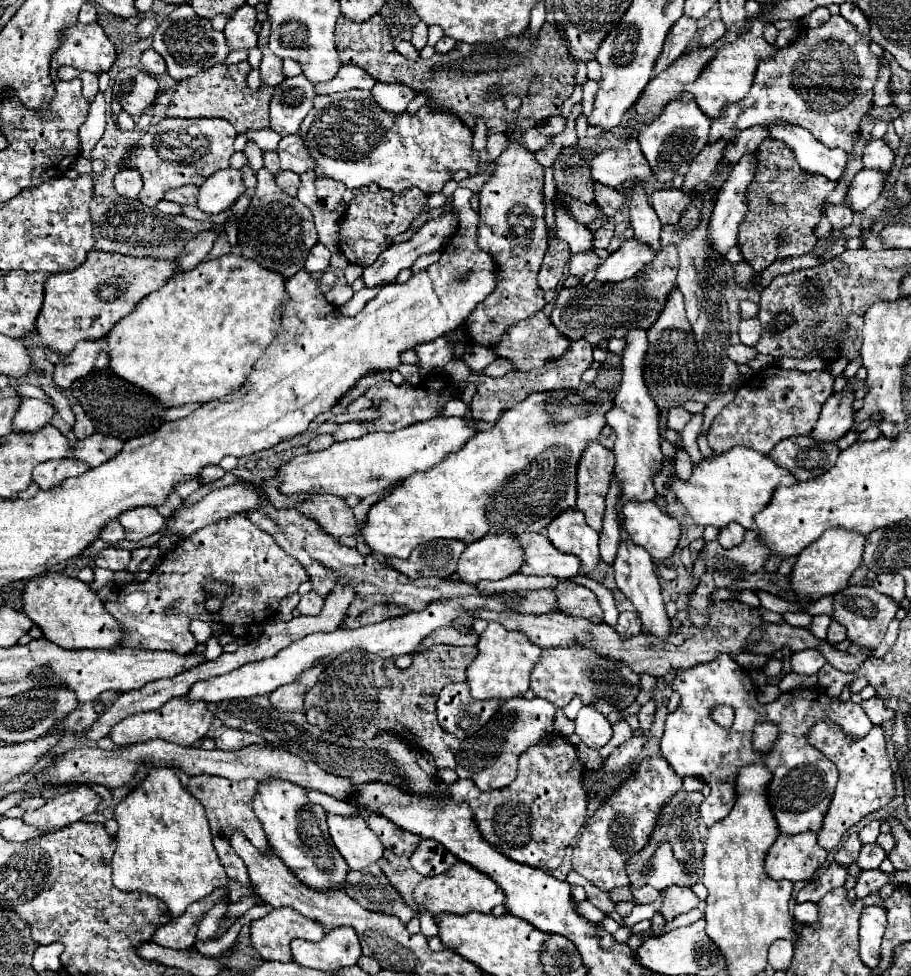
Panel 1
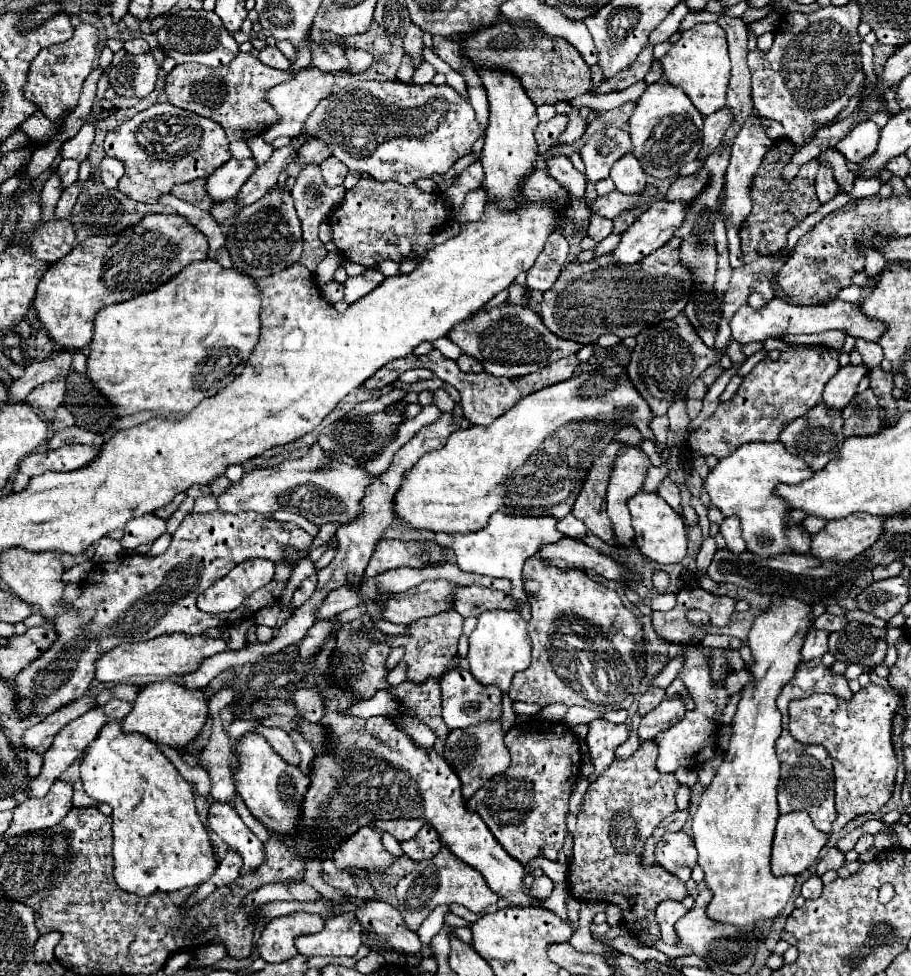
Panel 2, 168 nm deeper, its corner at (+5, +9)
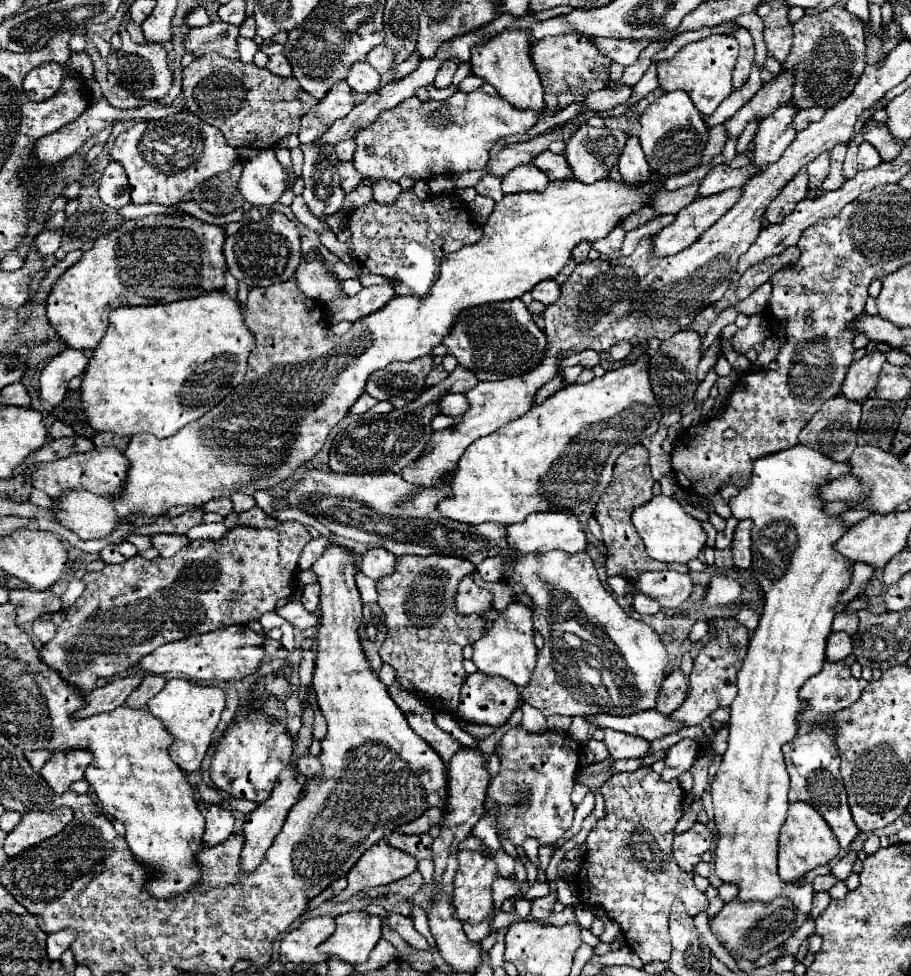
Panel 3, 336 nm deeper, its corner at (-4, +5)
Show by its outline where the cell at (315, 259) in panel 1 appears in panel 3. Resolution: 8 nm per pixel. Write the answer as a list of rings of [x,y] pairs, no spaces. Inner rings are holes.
[[[300,145],[304,151],[302,197],[316,217],[332,217],[344,209],[346,193],[338,183],[338,159],[332,145]]]

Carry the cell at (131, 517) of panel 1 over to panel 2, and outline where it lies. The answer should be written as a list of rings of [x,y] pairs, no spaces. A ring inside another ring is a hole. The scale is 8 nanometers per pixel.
[[[143,515],[141,519],[131,519],[125,525],[125,535],[121,539],[121,547],[125,551],[135,549],[143,543],[155,543],[165,533],[165,521],[155,515]]]

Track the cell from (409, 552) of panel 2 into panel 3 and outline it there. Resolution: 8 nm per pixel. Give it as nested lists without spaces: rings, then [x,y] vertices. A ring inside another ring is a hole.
[[[384,547],[370,549],[362,561],[362,573],[366,577],[378,581],[386,575],[392,575],[396,571],[396,563],[398,563],[398,557],[390,555],[390,551],[386,551]]]

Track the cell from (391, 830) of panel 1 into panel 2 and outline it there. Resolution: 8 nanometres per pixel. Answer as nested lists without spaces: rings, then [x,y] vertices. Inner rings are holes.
[[[395,819],[395,821],[375,823],[377,829],[391,833],[397,841],[411,839],[413,835],[417,835],[417,831],[419,831],[423,825],[425,825],[425,819]]]

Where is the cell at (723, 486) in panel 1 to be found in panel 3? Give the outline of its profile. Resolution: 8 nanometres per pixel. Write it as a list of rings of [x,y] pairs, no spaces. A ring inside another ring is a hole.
[[[796,445],[796,447],[790,447],[786,451],[780,451],[780,453],[774,453],[774,455],[764,455],[762,459],[756,459],[754,461],[754,467],[752,467],[752,475],[750,475],[750,483],[746,483],[746,487],[742,487],[738,491],[736,497],[730,499],[730,509],[732,509],[732,517],[736,519],[750,519],[754,523],[752,527],[752,571],[754,571],[754,577],[758,581],[758,585],[762,587],[764,591],[764,609],[762,609],[762,615],[760,615],[760,623],[758,627],[754,629],[752,633],[752,639],[750,639],[750,645],[748,645],[748,655],[742,663],[742,669],[738,673],[738,695],[736,699],[732,701],[730,709],[732,709],[732,717],[730,717],[730,739],[728,739],[728,749],[726,753],[722,755],[722,765],[710,785],[712,789],[712,805],[714,805],[714,829],[716,829],[716,851],[714,851],[714,871],[716,871],[716,877],[722,879],[724,883],[732,883],[738,887],[738,899],[742,901],[762,901],[762,903],[770,903],[772,899],[778,899],[778,897],[784,897],[784,899],[790,899],[802,913],[810,913],[810,907],[812,907],[812,897],[814,897],[814,889],[812,889],[812,881],[814,877],[818,875],[824,875],[824,873],[830,873],[830,865],[822,865],[822,867],[816,867],[812,871],[806,873],[806,877],[802,881],[794,881],[794,883],[784,883],[778,875],[778,835],[780,835],[780,827],[782,823],[786,821],[786,813],[788,813],[788,771],[786,771],[786,763],[784,763],[784,755],[782,755],[782,745],[792,741],[794,735],[796,735],[796,715],[798,711],[802,709],[802,703],[798,701],[798,691],[800,687],[812,677],[816,675],[820,669],[822,669],[822,663],[824,663],[824,649],[826,649],[826,639],[828,635],[832,633],[832,619],[834,619],[834,607],[838,603],[838,595],[840,591],[844,591],[848,585],[850,585],[850,575],[852,575],[852,561],[848,561],[846,557],[842,557],[840,553],[834,551],[834,541],[840,539],[840,535],[846,531],[844,523],[840,521],[840,517],[828,517],[824,515],[822,507],[824,507],[824,501],[820,497],[816,497],[816,489],[824,483],[830,483],[834,481],[836,477],[844,475],[850,471],[850,465],[848,463],[838,463],[838,461],[832,461],[828,459],[826,455],[810,449],[810,447],[802,447],[802,445]]]

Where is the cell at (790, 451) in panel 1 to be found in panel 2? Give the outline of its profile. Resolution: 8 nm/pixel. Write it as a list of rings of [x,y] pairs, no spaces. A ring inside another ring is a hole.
[[[825,401],[817,403],[813,409],[809,409],[805,415],[797,417],[793,423],[789,423],[785,427],[785,431],[781,431],[781,439],[779,439],[789,453],[805,459],[807,463],[811,463],[813,471],[823,469],[843,447],[845,435],[843,435],[843,417],[841,411],[827,407]]]

